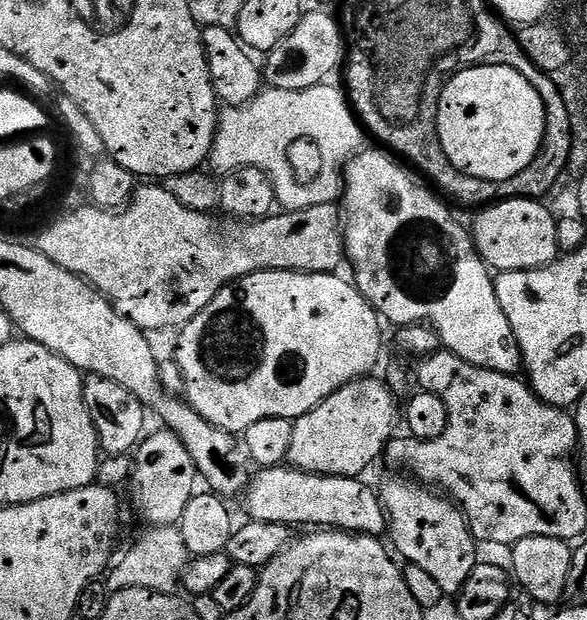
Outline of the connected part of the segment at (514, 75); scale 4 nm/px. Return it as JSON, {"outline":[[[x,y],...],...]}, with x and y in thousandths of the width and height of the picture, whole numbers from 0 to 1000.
{"outline":[[[818,105],[775,116],[755,139],[744,203],[751,240],[772,268],[785,273],[785,279],[799,279],[799,285],[852,295],[881,285],[881,279],[888,279],[915,253],[928,221],[932,184],[922,150],[915,150],[915,144],[908,144],[908,137],[901,137],[881,111]]]}

